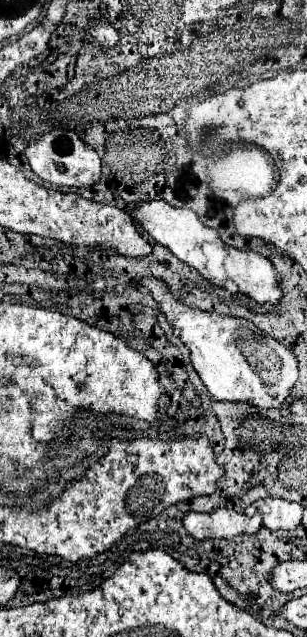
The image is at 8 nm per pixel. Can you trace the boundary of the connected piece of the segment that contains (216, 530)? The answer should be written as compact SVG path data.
M216 509L212 513L188 511L182 519L184 529L198 541L204 539L228 539L240 533L254 535L262 527L262 515L246 517L232 509Z

